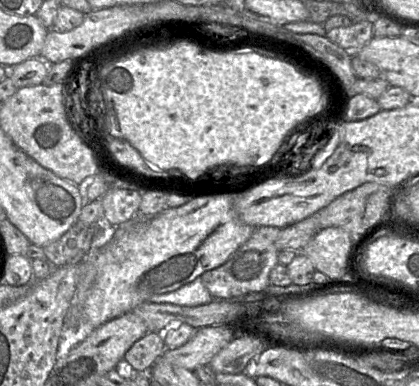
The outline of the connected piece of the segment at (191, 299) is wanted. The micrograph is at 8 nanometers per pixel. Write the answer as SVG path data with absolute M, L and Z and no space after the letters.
M201 277L180 287L177 290L165 294L158 294L148 299L151 303L161 304L170 303L180 306L200 306L209 304L215 298L203 284Z

